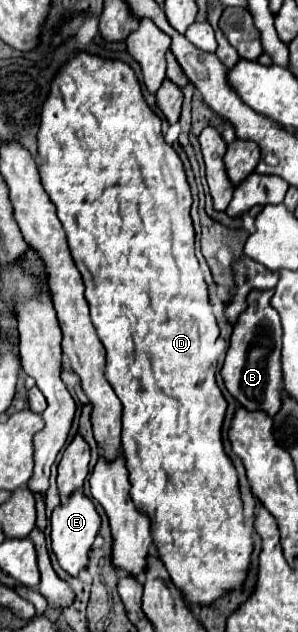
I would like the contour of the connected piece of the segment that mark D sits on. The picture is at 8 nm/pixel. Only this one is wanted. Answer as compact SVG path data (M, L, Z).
M79 52L71 62L67 62L61 72L51 82L51 92L43 104L41 112L41 126L39 126L39 174L41 182L51 198L51 202L57 208L57 218L61 220L65 232L67 232L67 244L69 252L73 256L73 262L77 270L83 276L85 282L85 298L91 308L91 320L97 330L97 336L107 352L107 364L105 364L105 378L113 386L115 394L119 396L123 404L123 432L121 432L121 448L125 456L125 466L129 470L129 482L131 482L131 498L139 512L143 512L151 522L151 538L157 548L159 560L165 564L173 584L183 594L185 602L189 606L211 606L215 600L219 600L225 592L241 590L243 582L247 578L247 570L251 564L251 552L253 552L253 540L251 532L245 524L243 516L243 502L239 494L239 480L237 470L231 462L231 458L223 450L221 442L221 426L227 410L227 402L215 382L215 366L217 366L217 348L215 342L219 338L219 326L215 322L209 298L207 298L207 284L203 280L203 272L199 270L199 262L195 258L195 232L191 224L191 190L185 178L183 162L179 160L177 152L163 140L161 136L161 120L155 116L155 112L145 104L145 98L141 94L139 80L135 72L125 62L113 62L113 60L101 60L97 56Z

